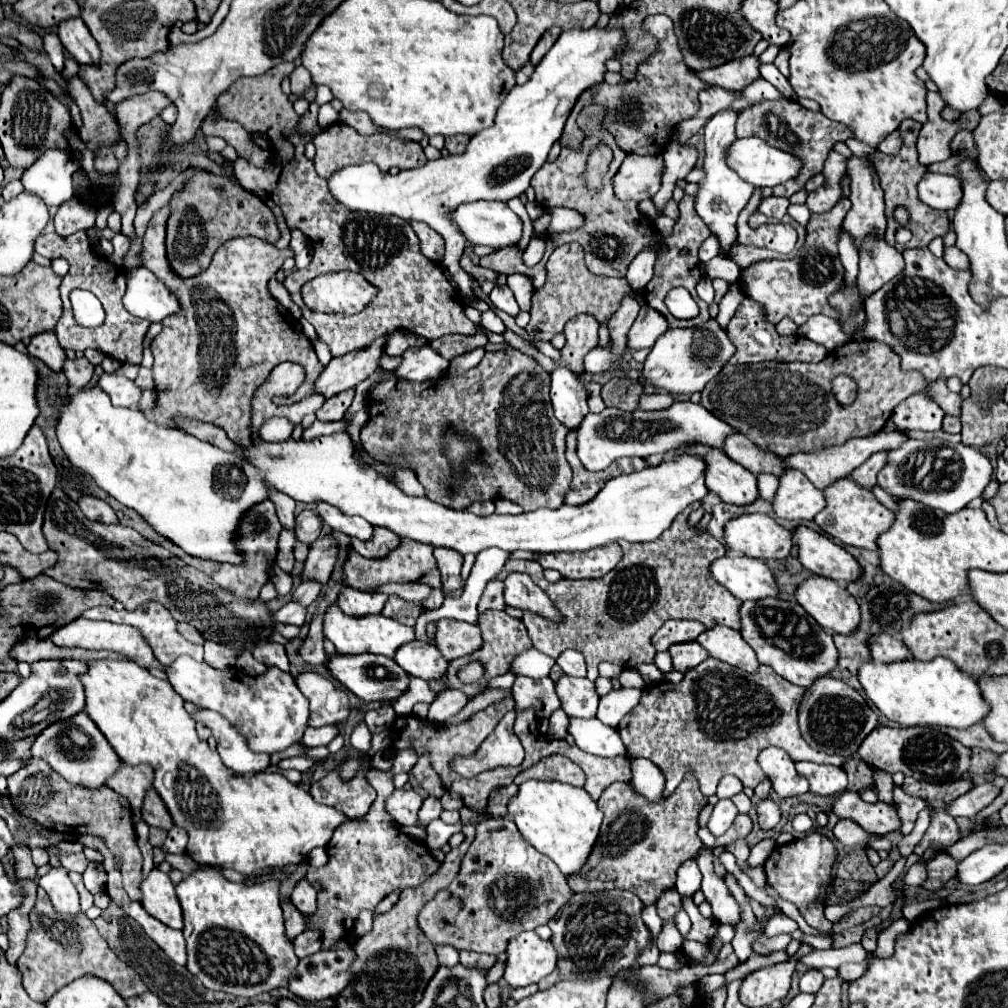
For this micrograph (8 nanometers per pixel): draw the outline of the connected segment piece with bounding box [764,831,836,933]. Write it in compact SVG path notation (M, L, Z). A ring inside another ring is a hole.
M812 831L808 837L804 839L796 839L788 845L780 845L772 851L772 855L768 857L764 869L768 875L768 883L776 889L776 893L798 905L802 911L802 917L806 919L806 923L814 929L818 929L820 933L828 933L832 929L832 923L826 921L824 917L824 905L818 905L814 899L820 895L820 891L832 891L832 887L828 885L830 881L830 867L836 859L836 845L834 841L830 841L828 837ZM828 885L828 887L826 887Z

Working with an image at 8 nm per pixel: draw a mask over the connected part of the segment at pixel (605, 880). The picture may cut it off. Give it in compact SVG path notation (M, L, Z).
M688 771L680 787L660 803L648 803L648 799L636 795L628 783L610 785L598 801L598 807L604 811L600 837L582 873L568 877L570 889L574 893L626 889L636 893L644 905L654 903L660 893L676 885L678 867L698 855L702 847L696 835L698 813L704 805L708 805L708 797L698 791L698 779L692 771Z

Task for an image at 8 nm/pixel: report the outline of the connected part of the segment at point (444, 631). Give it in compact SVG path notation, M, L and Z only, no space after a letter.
M440 619L436 621L434 643L448 661L454 661L478 651L482 647L482 633L470 623L456 619Z

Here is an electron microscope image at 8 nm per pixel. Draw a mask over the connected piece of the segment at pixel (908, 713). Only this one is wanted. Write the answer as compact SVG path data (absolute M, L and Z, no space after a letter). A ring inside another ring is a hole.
M936 657L934 661L900 661L900 663L864 663L858 671L858 679L872 699L872 703L890 721L904 727L916 725L940 725L968 729L982 723L988 703L982 697L978 681L972 675L962 673L950 659Z

